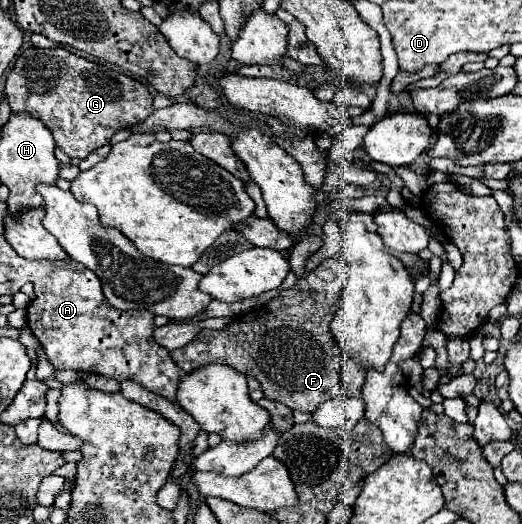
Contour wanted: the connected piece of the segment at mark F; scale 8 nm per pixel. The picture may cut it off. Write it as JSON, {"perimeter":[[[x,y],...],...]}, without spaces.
{"perimeter":[[[325,258],[313,272],[299,278],[293,288],[283,290],[263,308],[233,318],[221,330],[201,328],[187,346],[173,350],[171,358],[185,372],[193,372],[195,366],[209,362],[235,366],[235,370],[259,380],[265,398],[281,402],[291,410],[313,412],[319,404],[343,396],[339,382],[343,356],[330,331],[343,288],[343,262]]]}

